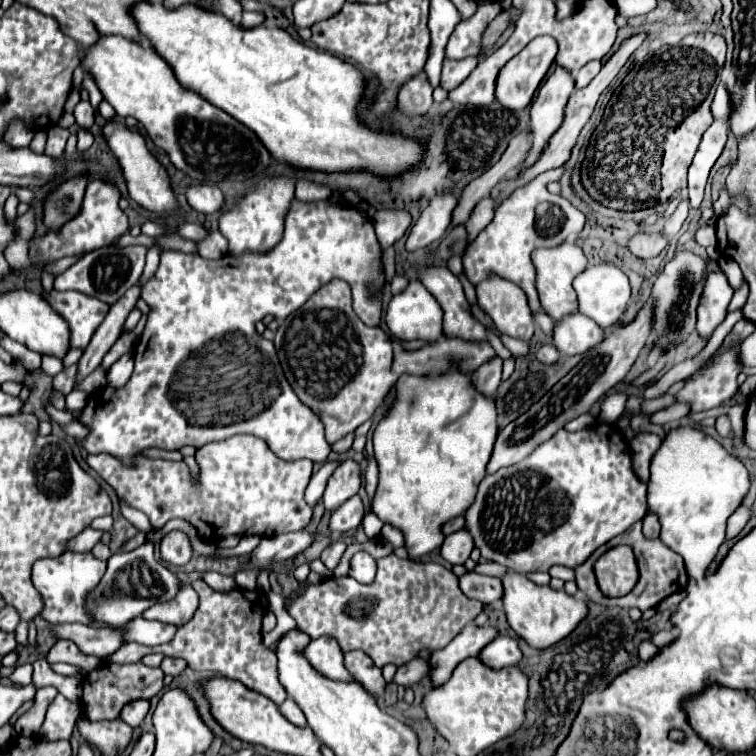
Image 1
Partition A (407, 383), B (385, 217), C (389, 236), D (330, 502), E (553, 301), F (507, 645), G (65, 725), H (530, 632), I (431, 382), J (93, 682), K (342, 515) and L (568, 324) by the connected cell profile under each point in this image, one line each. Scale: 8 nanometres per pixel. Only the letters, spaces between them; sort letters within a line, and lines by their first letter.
A I
B C
D
E
F
G
H
J
K
L

